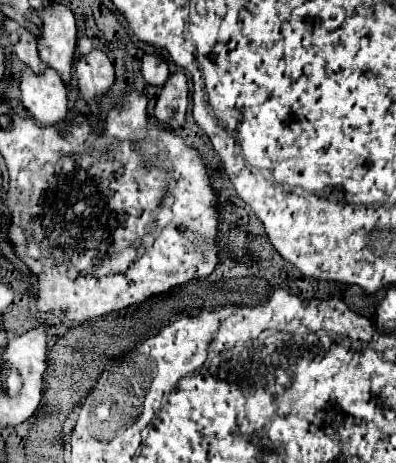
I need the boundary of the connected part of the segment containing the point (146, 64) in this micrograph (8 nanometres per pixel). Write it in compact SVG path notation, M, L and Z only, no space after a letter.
M144 56L142 76L144 76L146 84L162 86L162 82L166 82L168 76L170 76L170 68L168 68L166 60L160 58L160 56Z

